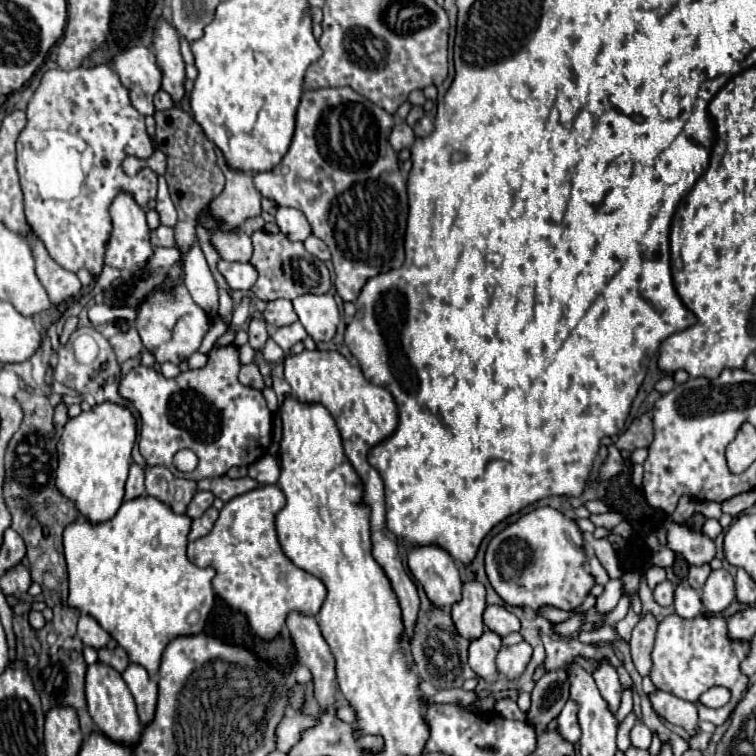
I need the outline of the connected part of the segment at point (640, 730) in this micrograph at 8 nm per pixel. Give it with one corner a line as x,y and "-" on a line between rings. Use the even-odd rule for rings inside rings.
638,721
632,727
632,731
630,731
630,741
638,749
648,749
650,747
650,741
652,741
652,733
650,733
650,729
642,721

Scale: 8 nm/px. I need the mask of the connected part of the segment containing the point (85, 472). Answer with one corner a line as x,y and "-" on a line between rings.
116,403
94,405
90,411
70,419
56,445
56,487
74,503
78,513
92,525
112,519
124,501
124,483
132,463
130,451
136,441
136,421
126,407

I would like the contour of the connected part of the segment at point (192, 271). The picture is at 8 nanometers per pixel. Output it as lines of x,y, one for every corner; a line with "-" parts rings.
194,245
186,253
184,271
186,271
184,285
188,287
194,303
214,317
218,311
218,287
198,245

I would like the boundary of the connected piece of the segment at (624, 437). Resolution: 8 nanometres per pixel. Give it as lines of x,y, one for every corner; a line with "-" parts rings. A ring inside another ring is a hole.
640,415
630,423
630,427
618,437
616,447
620,451
634,451
638,447
648,447
652,443
654,431
652,431
652,417

